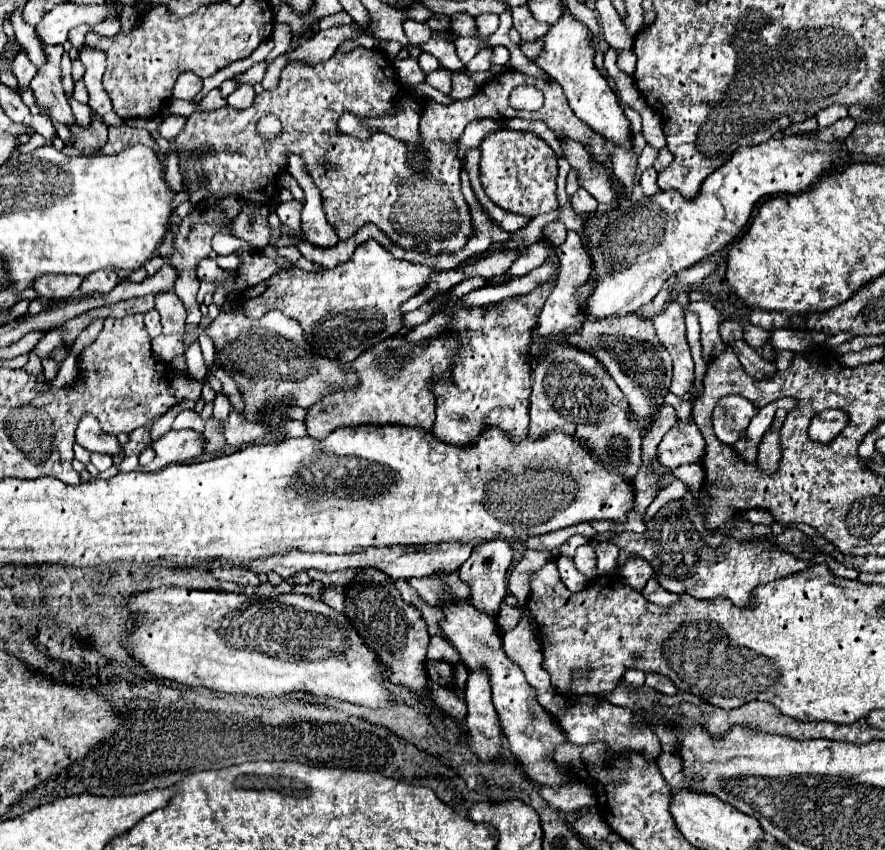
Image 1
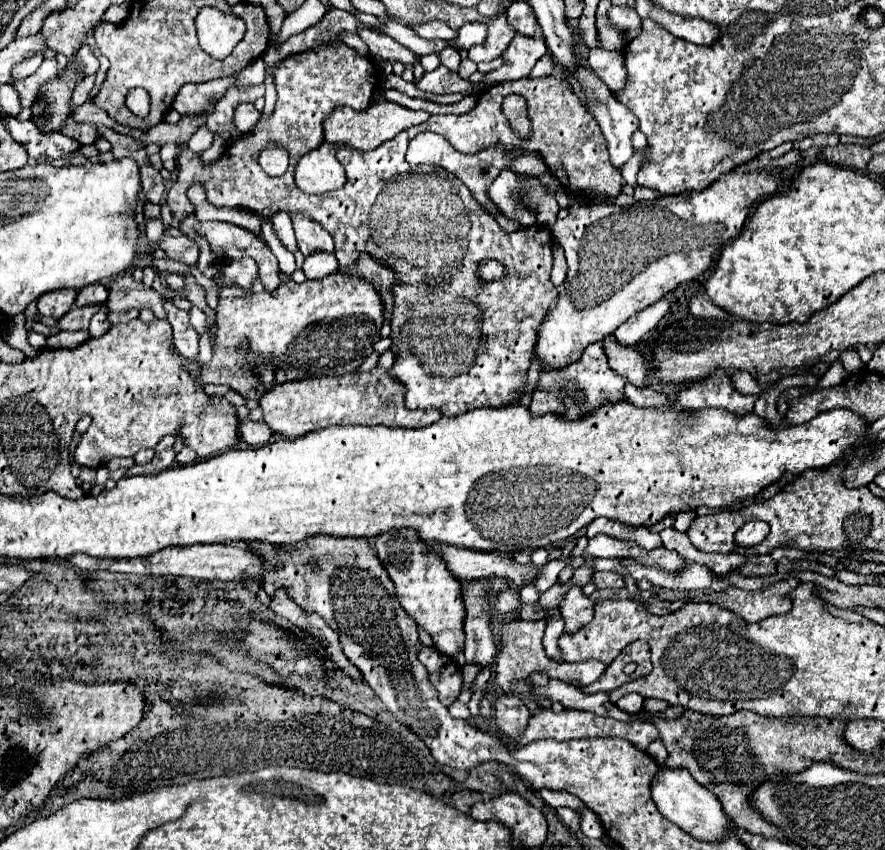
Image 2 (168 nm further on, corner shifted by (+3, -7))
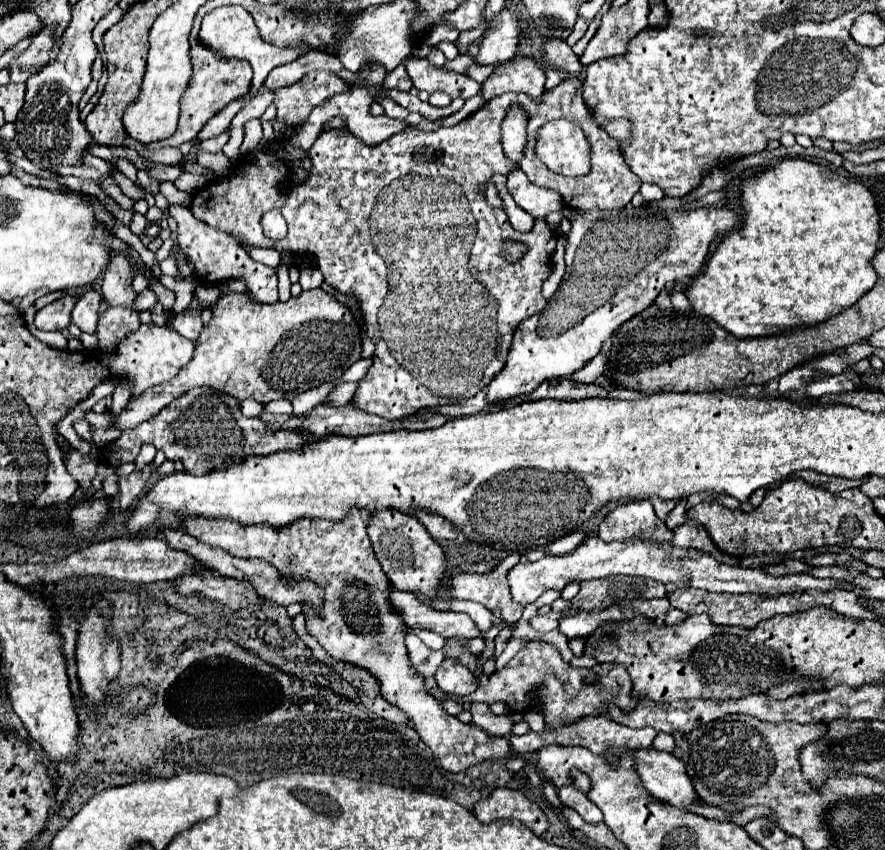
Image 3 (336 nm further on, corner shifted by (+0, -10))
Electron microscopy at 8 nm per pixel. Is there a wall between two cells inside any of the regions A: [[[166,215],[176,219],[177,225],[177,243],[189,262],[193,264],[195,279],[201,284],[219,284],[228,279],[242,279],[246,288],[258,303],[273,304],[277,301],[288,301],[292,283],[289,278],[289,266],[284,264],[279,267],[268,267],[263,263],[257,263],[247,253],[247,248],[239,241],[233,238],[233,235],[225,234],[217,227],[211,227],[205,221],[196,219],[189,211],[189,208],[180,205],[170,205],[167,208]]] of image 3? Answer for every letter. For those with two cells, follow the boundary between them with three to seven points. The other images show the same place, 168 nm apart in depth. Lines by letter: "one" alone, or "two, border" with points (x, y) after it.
A: two, border (276, 268), (277, 284), (279, 299)

